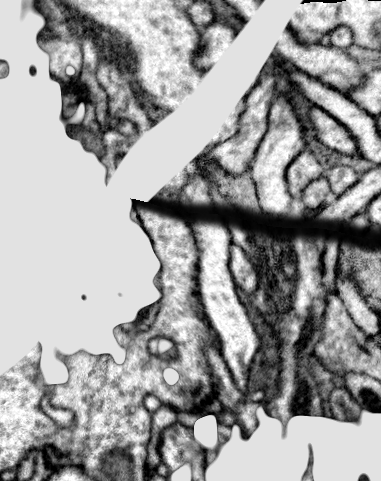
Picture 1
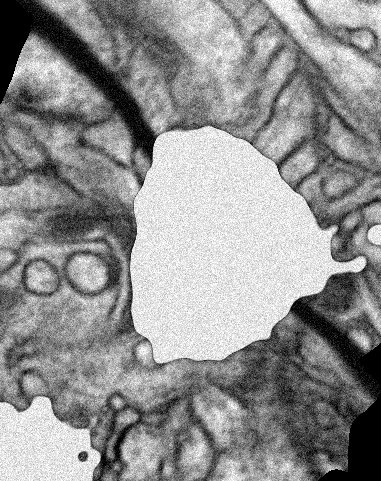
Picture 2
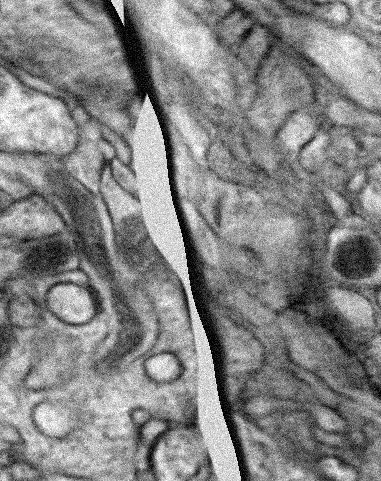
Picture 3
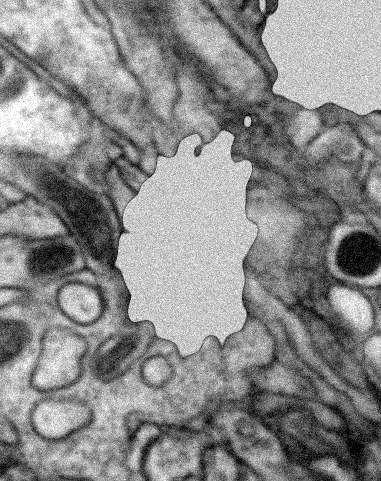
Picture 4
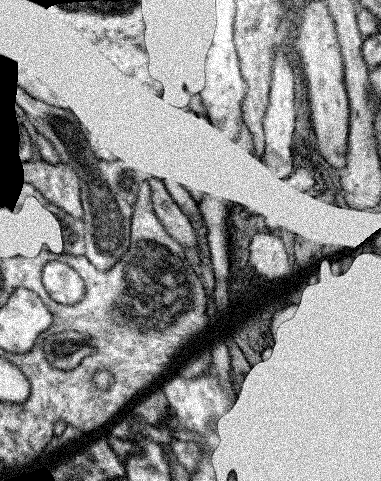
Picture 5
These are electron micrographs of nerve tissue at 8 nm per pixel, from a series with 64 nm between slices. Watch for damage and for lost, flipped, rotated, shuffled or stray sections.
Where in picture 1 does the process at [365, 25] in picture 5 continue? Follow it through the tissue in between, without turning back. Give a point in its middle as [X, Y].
[201, 13]

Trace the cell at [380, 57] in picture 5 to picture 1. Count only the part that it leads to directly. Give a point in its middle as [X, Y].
[218, 43]

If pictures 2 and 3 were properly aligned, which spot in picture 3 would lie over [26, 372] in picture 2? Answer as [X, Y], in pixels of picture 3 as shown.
[36, 406]

